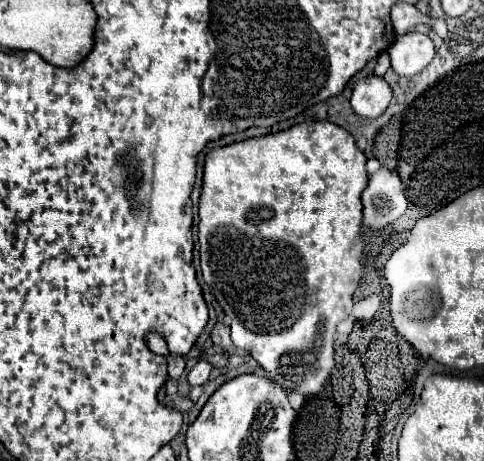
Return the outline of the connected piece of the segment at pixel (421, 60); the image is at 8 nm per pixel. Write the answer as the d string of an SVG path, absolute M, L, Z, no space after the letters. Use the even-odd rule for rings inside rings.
M406 33L398 35L396 41L388 47L392 69L398 75L418 75L432 59L434 59L434 43L428 35L422 33Z

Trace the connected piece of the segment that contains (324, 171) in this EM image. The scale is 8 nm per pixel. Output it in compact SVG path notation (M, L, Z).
M310 121L294 125L286 131L246 139L240 143L232 143L226 147L216 147L206 155L202 193L200 193L200 209L198 209L198 239L200 239L200 257L202 257L202 275L210 285L212 295L222 305L224 313L232 321L232 341L236 347L246 349L272 377L272 381L280 383L284 389L300 389L304 395L316 395L324 381L328 379L334 367L334 335L336 325L352 313L354 291L360 285L364 271L364 239L362 239L362 201L360 195L368 185L366 171L366 155L356 147L354 137L330 123L330 121Z

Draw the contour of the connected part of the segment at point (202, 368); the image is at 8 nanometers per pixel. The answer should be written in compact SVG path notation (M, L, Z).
M205 360L196 361L191 371L187 375L187 380L190 386L199 386L208 381L210 374L210 363L206 363Z

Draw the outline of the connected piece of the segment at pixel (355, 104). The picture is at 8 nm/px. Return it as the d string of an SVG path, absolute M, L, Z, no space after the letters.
M368 75L366 79L360 79L352 91L352 109L368 119L380 117L388 103L392 99L392 89L390 85L376 75Z

